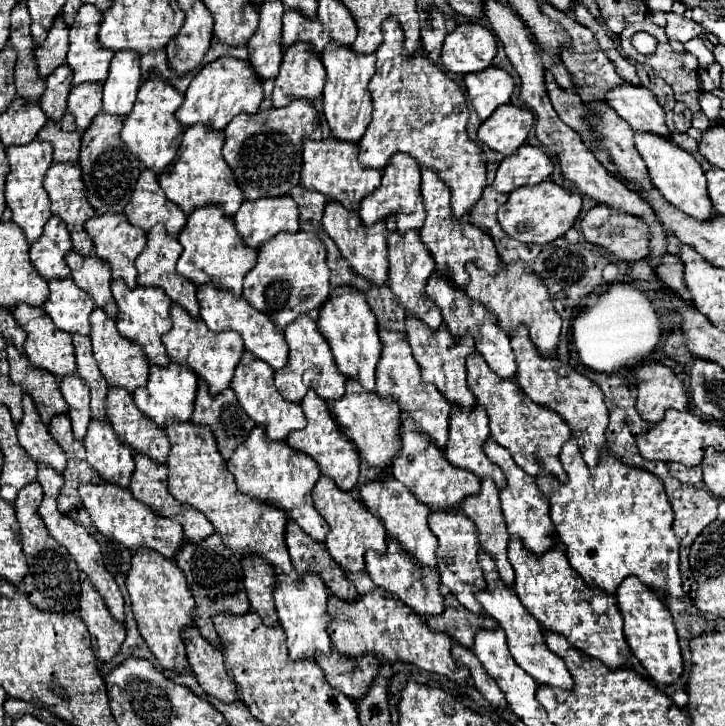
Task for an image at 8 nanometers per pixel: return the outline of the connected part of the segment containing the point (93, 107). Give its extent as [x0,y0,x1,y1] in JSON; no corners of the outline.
[68,82,102,130]

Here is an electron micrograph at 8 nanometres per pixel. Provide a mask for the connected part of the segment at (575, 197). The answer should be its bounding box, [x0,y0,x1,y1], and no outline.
[498,180,582,244]

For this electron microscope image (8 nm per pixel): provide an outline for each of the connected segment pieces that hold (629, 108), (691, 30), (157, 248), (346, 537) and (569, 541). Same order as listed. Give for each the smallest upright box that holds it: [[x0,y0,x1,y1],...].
[[608,84,672,138],[666,12,702,44],[136,224,200,318],[312,476,386,572],[536,434,684,598]]

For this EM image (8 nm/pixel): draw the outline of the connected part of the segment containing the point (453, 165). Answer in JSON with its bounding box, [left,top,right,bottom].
[358,18,486,218]

